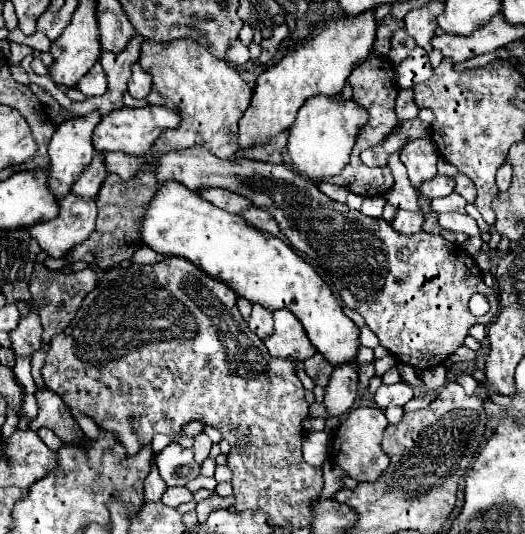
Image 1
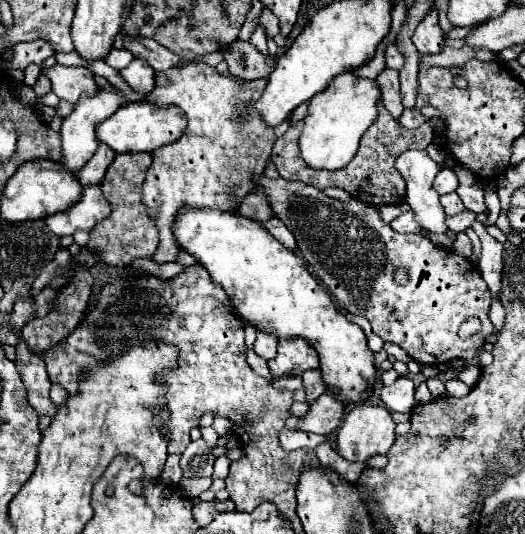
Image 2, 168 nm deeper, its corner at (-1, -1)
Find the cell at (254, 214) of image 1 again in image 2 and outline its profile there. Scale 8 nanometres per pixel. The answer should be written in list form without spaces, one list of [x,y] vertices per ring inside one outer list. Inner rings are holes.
[[[270,219],[268,223],[264,223],[264,227],[282,243],[282,245],[286,245],[286,249],[290,249],[290,251],[294,251],[296,249],[296,239],[294,239],[294,235],[286,229],[286,225],[280,221],[280,219]]]

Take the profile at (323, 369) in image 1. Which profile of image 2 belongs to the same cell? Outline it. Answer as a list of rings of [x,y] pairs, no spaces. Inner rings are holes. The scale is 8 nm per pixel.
[[[312,369],[312,371],[302,373],[302,383],[306,389],[306,403],[308,405],[312,405],[326,391],[326,385],[322,383],[322,377],[320,377],[320,369]]]

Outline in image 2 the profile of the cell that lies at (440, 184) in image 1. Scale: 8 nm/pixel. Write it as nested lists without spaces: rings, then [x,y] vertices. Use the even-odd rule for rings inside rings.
[[[448,167],[440,169],[438,175],[436,175],[436,179],[434,179],[434,189],[436,189],[440,195],[444,195],[444,193],[456,191],[456,187],[458,187],[458,177],[456,177],[456,173],[454,173],[452,169],[448,169]]]

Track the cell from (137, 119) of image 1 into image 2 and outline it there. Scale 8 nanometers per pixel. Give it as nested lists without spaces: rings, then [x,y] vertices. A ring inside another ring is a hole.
[[[148,101],[142,103],[126,103],[114,115],[110,115],[104,123],[96,127],[96,135],[100,143],[106,143],[116,153],[152,153],[154,149],[168,145],[170,141],[178,141],[186,129],[186,117],[182,117],[180,109],[172,107],[156,107]]]

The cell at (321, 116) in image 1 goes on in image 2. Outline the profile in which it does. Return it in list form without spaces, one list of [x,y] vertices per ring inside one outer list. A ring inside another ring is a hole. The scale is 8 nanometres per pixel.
[[[354,71],[340,73],[326,87],[326,91],[310,99],[308,115],[304,119],[304,131],[300,137],[302,159],[314,169],[342,169],[358,151],[360,137],[378,117],[378,103],[382,91],[378,81],[356,77]]]

